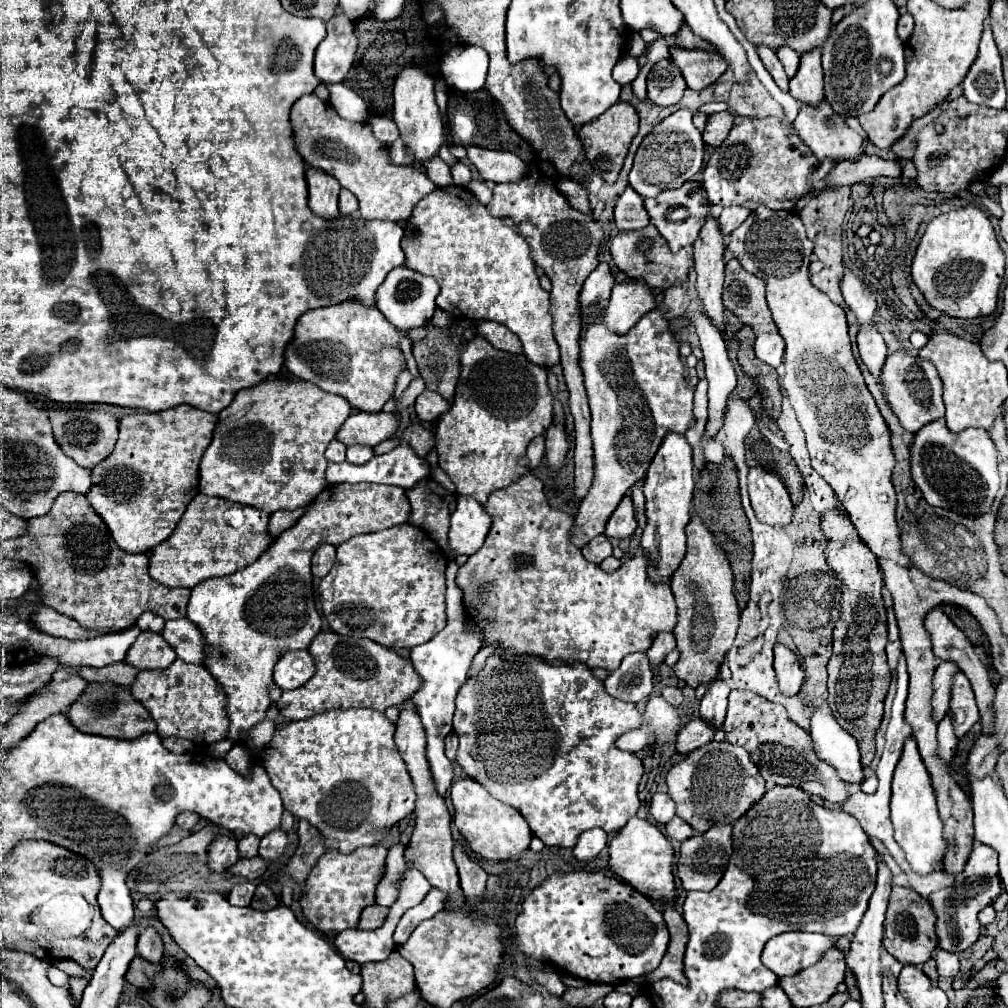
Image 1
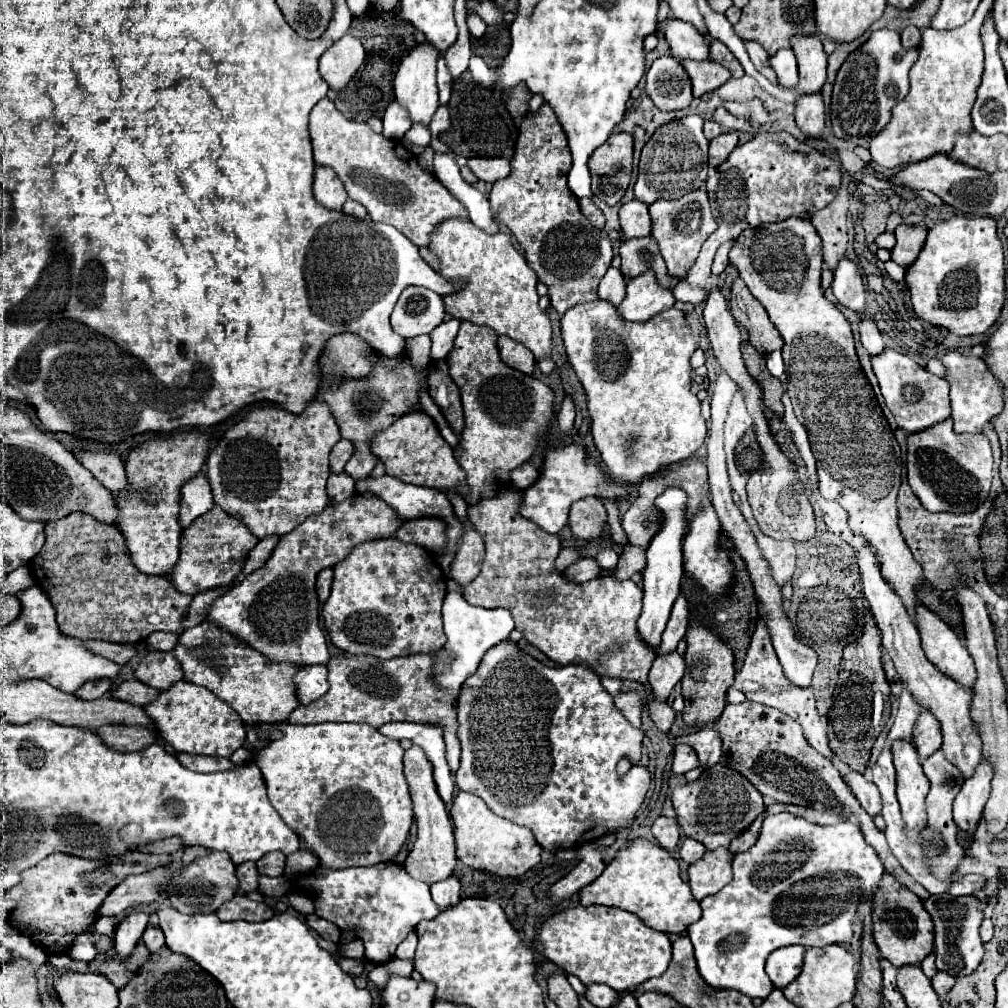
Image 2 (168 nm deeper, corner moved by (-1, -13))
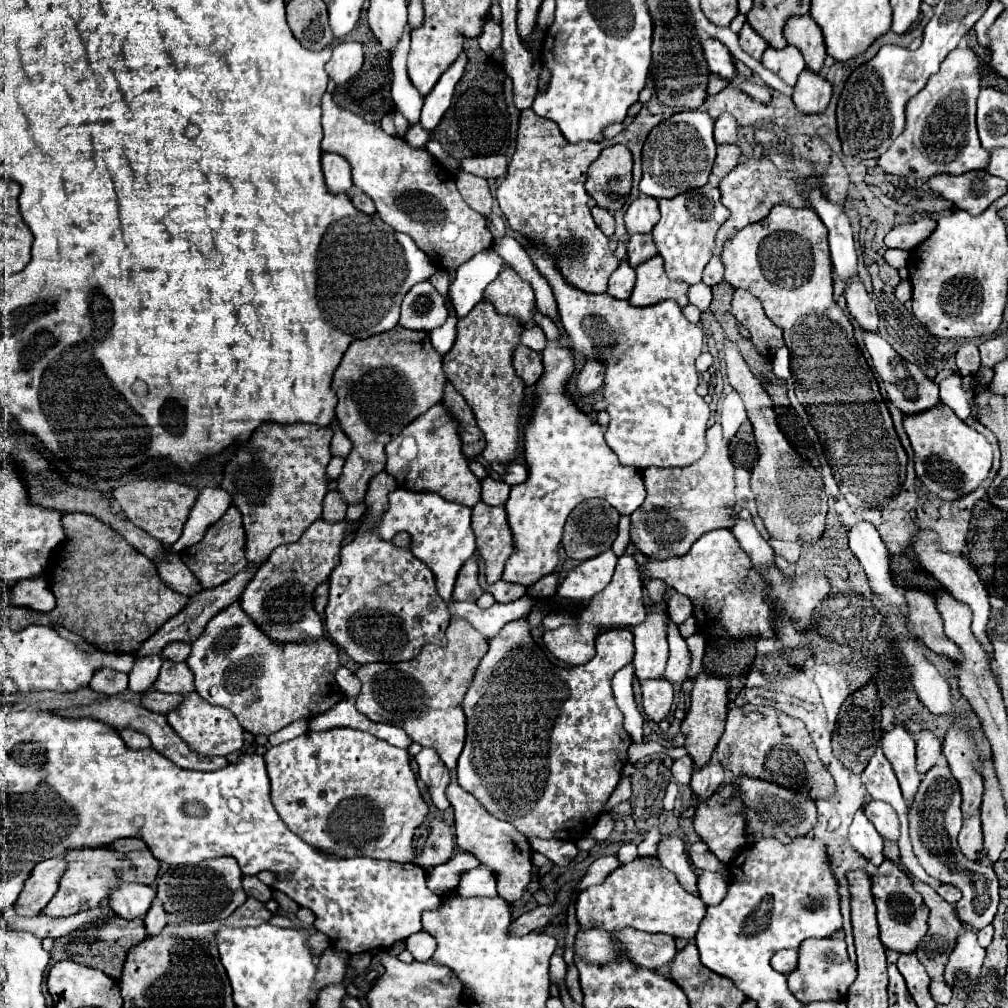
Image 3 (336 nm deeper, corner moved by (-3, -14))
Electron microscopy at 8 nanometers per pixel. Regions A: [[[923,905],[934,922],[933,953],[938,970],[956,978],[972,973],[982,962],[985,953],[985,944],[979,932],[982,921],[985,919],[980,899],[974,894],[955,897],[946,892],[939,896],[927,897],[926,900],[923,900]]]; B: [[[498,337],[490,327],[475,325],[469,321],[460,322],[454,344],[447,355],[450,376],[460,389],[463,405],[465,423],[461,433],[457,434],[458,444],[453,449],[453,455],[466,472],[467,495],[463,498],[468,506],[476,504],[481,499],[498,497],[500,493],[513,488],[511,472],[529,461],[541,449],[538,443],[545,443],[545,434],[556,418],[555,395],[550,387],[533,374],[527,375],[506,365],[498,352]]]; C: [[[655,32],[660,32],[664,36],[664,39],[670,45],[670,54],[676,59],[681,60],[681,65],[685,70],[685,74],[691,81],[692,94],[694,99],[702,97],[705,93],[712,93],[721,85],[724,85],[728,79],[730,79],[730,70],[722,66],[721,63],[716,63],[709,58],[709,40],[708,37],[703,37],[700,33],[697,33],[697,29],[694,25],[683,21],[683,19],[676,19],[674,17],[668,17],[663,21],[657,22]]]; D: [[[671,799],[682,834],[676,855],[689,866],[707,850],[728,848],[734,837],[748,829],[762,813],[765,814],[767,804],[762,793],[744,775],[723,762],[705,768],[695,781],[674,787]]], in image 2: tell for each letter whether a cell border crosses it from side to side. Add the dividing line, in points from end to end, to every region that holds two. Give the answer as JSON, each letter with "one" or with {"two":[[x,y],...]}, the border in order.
{"A":"one","B":"one","C":{"two":[[708,58],[685,58],[681,60]]},"D":{"two":[[682,836],[695,838],[706,850]]}}

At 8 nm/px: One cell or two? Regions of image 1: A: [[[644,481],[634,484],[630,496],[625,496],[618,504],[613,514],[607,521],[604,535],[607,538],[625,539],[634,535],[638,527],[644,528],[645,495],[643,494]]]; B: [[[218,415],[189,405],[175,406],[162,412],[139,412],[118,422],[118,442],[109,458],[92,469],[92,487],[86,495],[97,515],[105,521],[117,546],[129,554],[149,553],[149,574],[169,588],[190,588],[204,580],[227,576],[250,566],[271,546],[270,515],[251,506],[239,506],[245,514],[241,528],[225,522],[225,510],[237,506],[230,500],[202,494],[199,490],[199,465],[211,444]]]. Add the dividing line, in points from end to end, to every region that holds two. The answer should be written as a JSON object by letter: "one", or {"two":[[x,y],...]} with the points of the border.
{"A":{"two":[[630,495],[635,511],[638,526]]},"B":{"two":[[200,491],[186,505],[173,531],[149,552]]}}

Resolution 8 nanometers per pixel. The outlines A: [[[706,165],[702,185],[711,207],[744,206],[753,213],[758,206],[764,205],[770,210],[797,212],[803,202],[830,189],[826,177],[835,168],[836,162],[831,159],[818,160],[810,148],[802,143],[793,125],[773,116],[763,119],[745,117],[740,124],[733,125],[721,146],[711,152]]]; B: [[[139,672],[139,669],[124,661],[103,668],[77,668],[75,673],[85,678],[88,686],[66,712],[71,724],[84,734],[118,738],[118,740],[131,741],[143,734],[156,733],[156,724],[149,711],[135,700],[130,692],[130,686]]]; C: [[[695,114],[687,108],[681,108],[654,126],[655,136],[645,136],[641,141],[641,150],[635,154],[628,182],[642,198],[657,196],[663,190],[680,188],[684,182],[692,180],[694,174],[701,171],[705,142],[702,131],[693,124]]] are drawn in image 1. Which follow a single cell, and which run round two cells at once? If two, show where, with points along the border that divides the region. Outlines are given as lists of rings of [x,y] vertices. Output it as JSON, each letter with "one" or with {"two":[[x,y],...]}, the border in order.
{"A":"one","B":{"two":[[88,683],[111,682],[129,689]]},"C":"one"}

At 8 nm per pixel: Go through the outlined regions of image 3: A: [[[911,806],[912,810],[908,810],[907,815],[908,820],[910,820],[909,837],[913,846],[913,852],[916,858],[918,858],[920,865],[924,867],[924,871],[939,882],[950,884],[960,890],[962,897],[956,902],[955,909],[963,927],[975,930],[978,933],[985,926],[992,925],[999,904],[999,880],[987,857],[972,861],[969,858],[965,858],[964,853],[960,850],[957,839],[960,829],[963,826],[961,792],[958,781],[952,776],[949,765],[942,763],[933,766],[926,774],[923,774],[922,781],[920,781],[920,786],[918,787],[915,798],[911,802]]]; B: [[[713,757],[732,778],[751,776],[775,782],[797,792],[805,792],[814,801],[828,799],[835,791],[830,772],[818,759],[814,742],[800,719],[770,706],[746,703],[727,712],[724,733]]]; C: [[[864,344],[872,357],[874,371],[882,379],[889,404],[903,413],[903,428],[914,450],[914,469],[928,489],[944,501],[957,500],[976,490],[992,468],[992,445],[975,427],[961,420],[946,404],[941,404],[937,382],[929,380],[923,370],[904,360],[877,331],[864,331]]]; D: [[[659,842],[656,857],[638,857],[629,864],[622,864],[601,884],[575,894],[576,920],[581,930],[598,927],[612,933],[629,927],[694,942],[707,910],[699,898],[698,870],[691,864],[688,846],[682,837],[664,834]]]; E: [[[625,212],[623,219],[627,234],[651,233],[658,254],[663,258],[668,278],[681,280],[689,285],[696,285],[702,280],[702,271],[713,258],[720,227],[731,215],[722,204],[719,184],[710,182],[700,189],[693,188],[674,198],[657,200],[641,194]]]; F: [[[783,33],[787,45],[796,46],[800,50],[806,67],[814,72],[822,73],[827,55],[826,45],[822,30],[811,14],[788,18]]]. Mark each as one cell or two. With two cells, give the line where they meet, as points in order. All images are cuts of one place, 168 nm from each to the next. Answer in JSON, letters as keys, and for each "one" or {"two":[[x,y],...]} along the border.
{"A":"one","B":"one","C":{"two":[[940,404],[938,403],[916,413],[903,415]]},"D":{"two":[[657,856],[657,859],[675,876],[676,880],[685,889],[698,896]]},"E":{"two":[[658,200],[660,217],[650,230],[651,232]]},"F":"one"}

